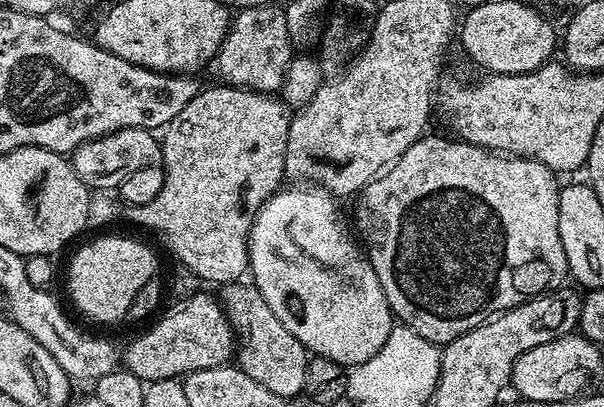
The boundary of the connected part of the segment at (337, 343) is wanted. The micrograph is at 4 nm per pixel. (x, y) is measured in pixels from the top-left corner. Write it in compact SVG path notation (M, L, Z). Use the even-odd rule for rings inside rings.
M300 183L292 188L296 189L284 187L273 193L252 220L248 236L251 284L255 285L262 299L266 299L270 311L282 319L282 327L286 327L309 354L334 359L334 363L345 367L366 363L366 359L378 355L394 324L382 283L378 283L378 275L374 275L374 267L358 244L349 222L347 225L340 218L336 210L337 198L327 189L311 183Z

